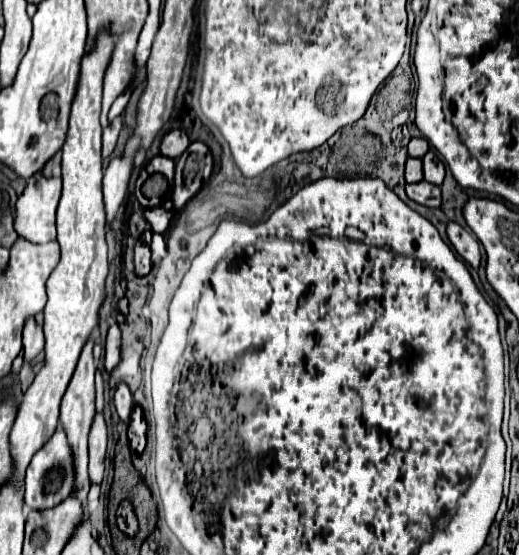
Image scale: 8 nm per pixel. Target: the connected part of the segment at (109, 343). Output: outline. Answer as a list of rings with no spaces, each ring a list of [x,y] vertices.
[[[108,317],[108,333],[106,333],[106,347],[104,347],[104,369],[112,371],[120,361],[120,329],[114,317]]]

